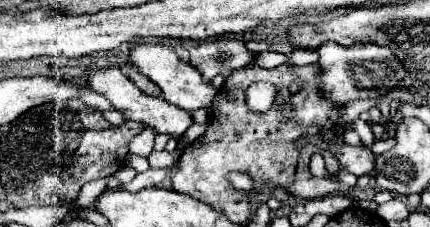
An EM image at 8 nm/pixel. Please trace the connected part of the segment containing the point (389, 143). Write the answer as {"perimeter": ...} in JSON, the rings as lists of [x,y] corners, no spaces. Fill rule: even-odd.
{"perimeter":[[[387,138],[377,140],[372,145],[362,145],[362,147],[370,149],[370,151],[375,155],[380,155],[388,151],[388,149],[391,149],[394,143],[396,143],[395,138]]]}

